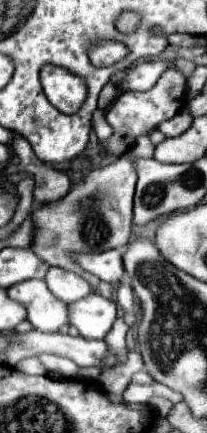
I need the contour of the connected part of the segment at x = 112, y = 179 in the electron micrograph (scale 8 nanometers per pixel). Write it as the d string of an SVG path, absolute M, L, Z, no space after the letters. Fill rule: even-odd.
M142 134L136 138L134 146L112 164L92 170L86 178L82 178L66 198L58 202L50 202L34 212L36 222L36 238L32 244L32 252L40 256L50 266L66 268L74 274L80 274L80 266L76 266L70 258L70 252L102 252L110 248L126 246L132 234L132 196L138 180L134 160L152 158L154 144L150 134Z

